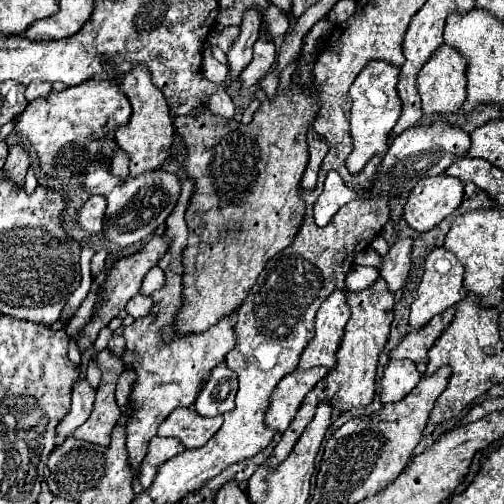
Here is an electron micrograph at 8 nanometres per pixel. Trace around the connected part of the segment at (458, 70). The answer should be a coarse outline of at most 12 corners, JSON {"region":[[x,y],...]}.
{"region":[[447,43],[417,75],[423,113],[459,111],[467,59]]}

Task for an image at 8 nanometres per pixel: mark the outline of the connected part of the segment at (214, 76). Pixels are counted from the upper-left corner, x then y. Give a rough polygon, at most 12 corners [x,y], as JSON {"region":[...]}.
{"region":[[207,44],[203,52],[205,77],[214,83],[226,80],[228,66],[219,63]]}

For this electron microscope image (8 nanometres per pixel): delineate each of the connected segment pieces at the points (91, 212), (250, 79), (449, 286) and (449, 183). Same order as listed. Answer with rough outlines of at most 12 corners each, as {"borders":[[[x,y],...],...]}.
{"borders":[[[93,195],[77,211],[87,233],[103,229],[105,199]],[[257,41],[243,73],[243,89],[257,85],[275,65],[271,41]],[[445,247],[427,261],[411,329],[465,297],[465,267]],[[427,177],[409,193],[403,219],[425,233],[451,215],[463,183]]]}

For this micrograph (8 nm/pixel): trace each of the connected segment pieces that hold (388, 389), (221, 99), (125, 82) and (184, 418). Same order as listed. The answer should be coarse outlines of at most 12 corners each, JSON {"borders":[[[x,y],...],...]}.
{"borders":[[[389,359],[381,401],[401,401],[421,379],[409,359]],[[225,91],[211,99],[207,109],[233,119],[235,105]],[[133,65],[115,83],[133,107],[115,131],[131,175],[157,169],[175,133],[151,71]],[[175,409],[159,437],[175,437],[187,449],[203,447],[223,417]]]}

